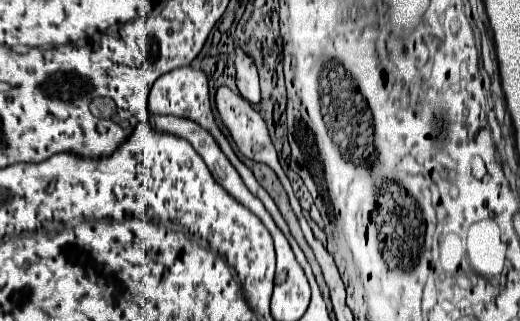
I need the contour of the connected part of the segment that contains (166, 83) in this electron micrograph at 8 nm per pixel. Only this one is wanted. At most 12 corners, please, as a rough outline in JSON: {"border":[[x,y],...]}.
{"border":[[184,65],[162,75],[150,93],[152,115],[196,121],[256,197],[280,213],[254,173],[236,157],[212,113],[208,77]]}

